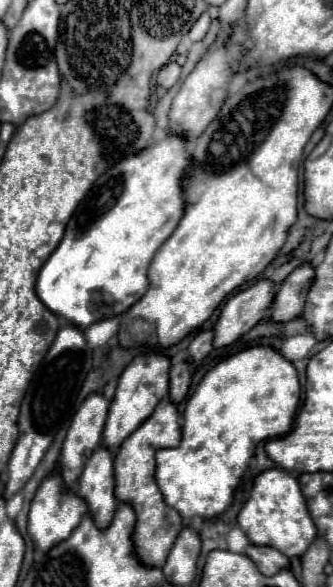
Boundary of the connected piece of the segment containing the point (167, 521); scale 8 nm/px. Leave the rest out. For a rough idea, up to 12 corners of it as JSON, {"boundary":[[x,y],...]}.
{"boundary":[[162,400],[114,456],[114,496],[136,512],[134,554],[162,568],[184,528],[154,480],[156,450],[178,446]]}

